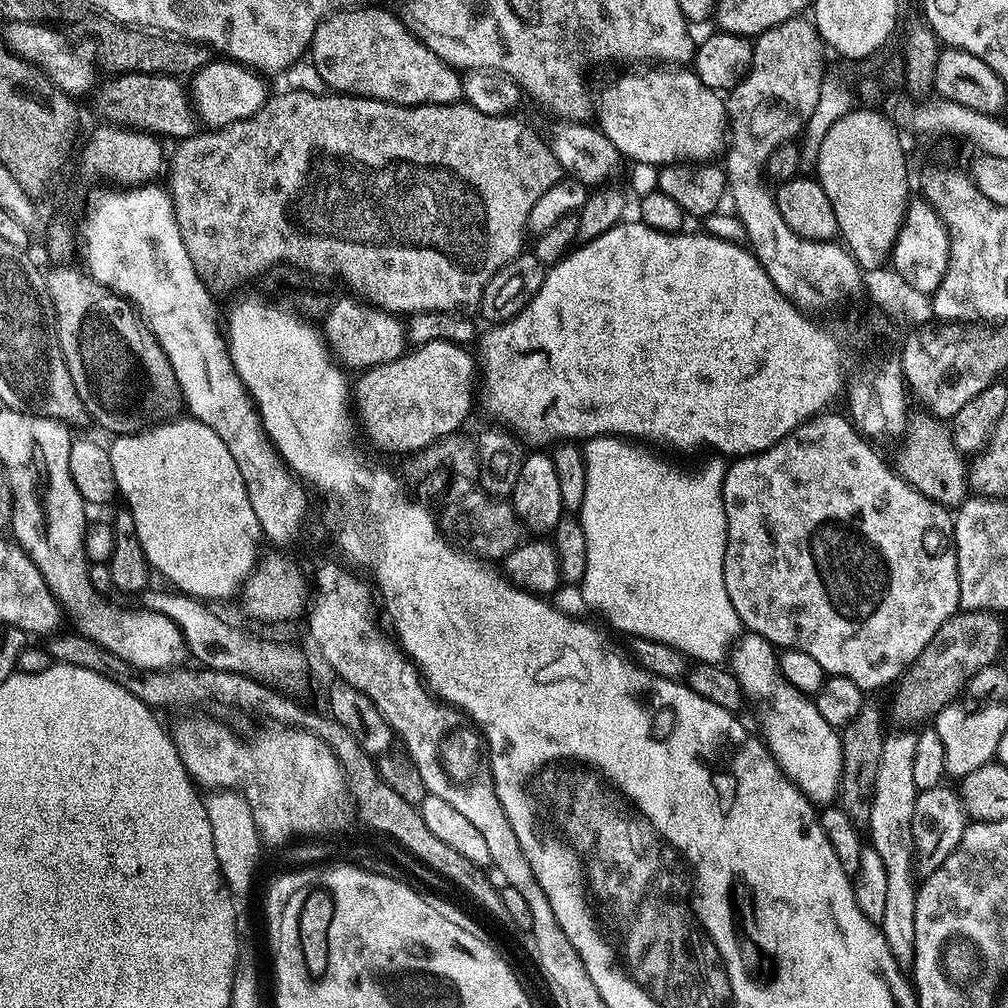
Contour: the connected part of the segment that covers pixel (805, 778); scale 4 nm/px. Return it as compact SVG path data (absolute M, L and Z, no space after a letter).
M745 631L730 648L730 671L738 678L745 701L756 704L759 731L778 766L816 806L828 806L840 795L840 732L818 714L815 699L799 692L780 672L777 649L756 632Z

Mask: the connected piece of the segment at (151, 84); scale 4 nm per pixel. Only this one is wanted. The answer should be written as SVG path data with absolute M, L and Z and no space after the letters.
M125 72L108 78L95 89L96 112L101 121L112 126L131 128L137 132L151 132L157 138L181 141L196 135L198 117L189 93L174 76L151 76L145 72Z

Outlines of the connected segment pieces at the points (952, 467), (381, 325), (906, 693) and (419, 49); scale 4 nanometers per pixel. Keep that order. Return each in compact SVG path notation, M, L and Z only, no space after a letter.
M913 415L910 420L912 448L900 448L894 459L894 471L921 494L952 510L964 503L969 495L968 469L965 457L952 440L952 429L943 419Z
M356 298L337 299L326 316L323 317L322 335L335 359L345 369L367 370L394 362L406 351L406 328L399 315L386 312L383 308L373 308L367 302Z
M963 610L947 619L897 681L889 721L900 726L923 725L946 705L953 703L978 670L997 661L1002 642L1002 624L999 620L995 613Z
M361 6L358 8L346 8L337 10L318 26L318 30L314 30L314 38L312 39L312 47L310 49L310 57L312 56L312 64L316 67L316 72L320 75L320 80L324 84L329 84L331 91L336 94L346 96L365 96L371 100L384 100L388 104L454 104L463 97L464 81L461 73L452 65L448 64L442 58L438 58L438 54L434 54L425 46L420 39L410 29L404 25L403 20L395 11L387 12L384 8L367 8Z

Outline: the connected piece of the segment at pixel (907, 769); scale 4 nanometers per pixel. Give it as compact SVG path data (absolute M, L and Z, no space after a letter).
M889 735L882 746L882 762L878 766L878 782L874 786L872 810L867 827L872 830L870 846L878 850L878 858L886 865L886 907L879 924L894 962L902 970L911 969L914 962L914 910L917 881L914 879L914 838L912 819L918 789L914 786L914 746L916 736Z

